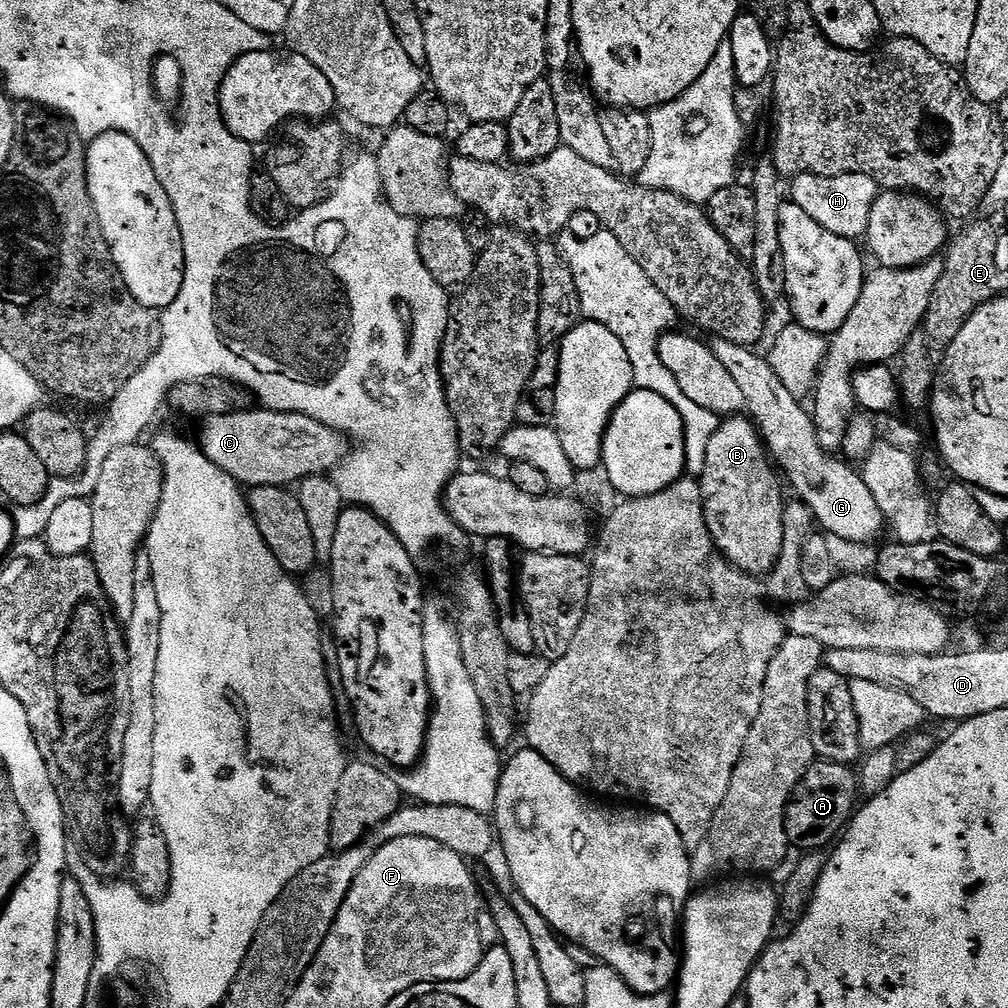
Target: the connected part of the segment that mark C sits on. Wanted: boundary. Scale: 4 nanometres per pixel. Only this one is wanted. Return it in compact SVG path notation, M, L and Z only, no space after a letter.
M256 406L238 414L207 417L203 424L204 429L201 430L200 442L198 441L199 450L206 458L210 458L210 462L214 462L214 466L218 466L236 479L237 484L247 486L249 489L258 486L288 488L299 485L301 481L311 476L331 473L344 462L344 457L350 451L349 441L343 434L297 412L271 412L269 408Z

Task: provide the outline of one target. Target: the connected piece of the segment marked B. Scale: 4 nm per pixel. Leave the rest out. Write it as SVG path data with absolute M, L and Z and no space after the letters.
M747 415L729 416L717 427L714 438L710 438L710 446L706 446L706 466L698 481L704 496L706 524L714 538L716 549L740 572L753 578L767 577L779 564L784 549L786 497L780 493L782 480L765 449L760 431Z

